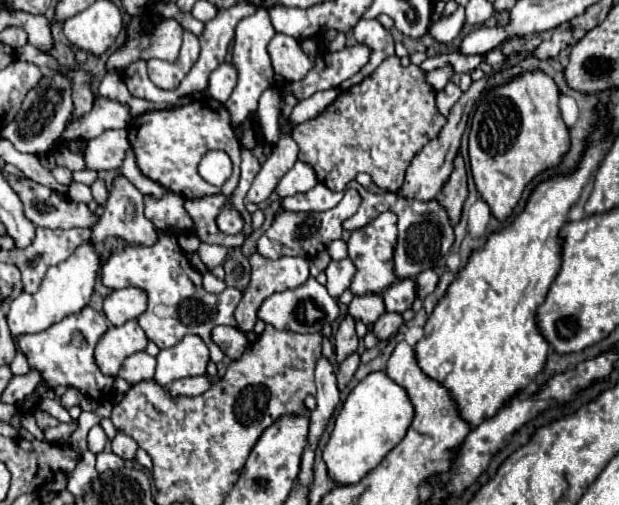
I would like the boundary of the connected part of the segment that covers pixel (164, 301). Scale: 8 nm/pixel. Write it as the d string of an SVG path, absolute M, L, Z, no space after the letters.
M160 235L158 241L150 247L126 245L122 251L110 253L108 257L100 257L98 275L108 289L136 285L148 293L148 311L138 317L138 325L144 329L148 341L154 341L160 349L168 349L180 343L184 335L198 335L210 349L210 359L214 363L224 359L220 347L212 343L210 331L216 325L236 327L234 309L240 303L242 291L226 287L220 295L206 293L202 287L202 275L190 267L188 255L180 249L176 237Z

